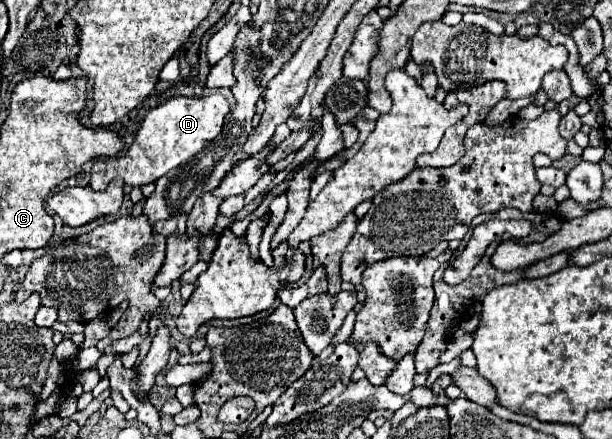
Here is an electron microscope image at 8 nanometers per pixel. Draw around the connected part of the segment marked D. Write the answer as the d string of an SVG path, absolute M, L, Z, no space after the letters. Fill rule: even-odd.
M210 94L210 96L200 96L200 98L196 96L194 98L186 98L186 96L168 98L166 102L162 102L160 106L152 108L146 114L140 130L136 132L132 146L128 148L124 156L99 159L92 166L90 186L94 190L104 190L110 184L110 180L116 180L116 178L122 178L130 186L144 186L144 184L156 182L160 176L164 176L172 168L196 156L206 146L206 142L214 140L220 134L228 112L230 112L230 102L222 94Z

